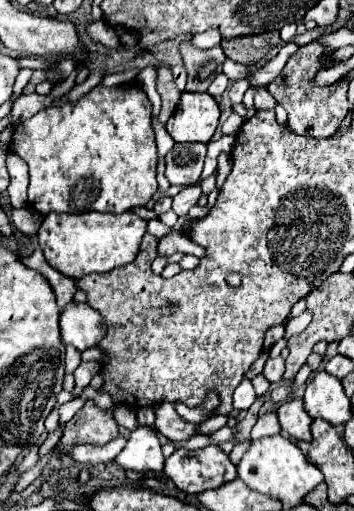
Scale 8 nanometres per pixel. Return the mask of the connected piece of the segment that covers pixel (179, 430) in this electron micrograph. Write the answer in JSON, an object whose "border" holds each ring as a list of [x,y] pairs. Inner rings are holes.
{"border":[[[162,402],[156,406],[156,424],[166,438],[170,440],[188,440],[196,434],[196,424],[182,420],[170,402]]]}

